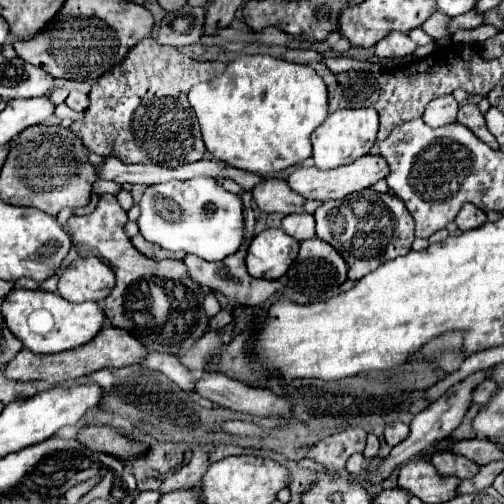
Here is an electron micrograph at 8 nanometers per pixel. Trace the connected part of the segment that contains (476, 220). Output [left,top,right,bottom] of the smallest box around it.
[455,205,487,231]

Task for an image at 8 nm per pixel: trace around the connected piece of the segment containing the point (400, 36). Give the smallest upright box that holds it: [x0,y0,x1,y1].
[375,33,417,57]

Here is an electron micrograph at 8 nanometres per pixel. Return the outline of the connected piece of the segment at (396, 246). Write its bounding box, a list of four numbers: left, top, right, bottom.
[315,189,415,281]

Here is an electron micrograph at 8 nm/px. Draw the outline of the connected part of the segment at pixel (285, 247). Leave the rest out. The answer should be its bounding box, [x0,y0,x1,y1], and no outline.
[245,229,299,279]

